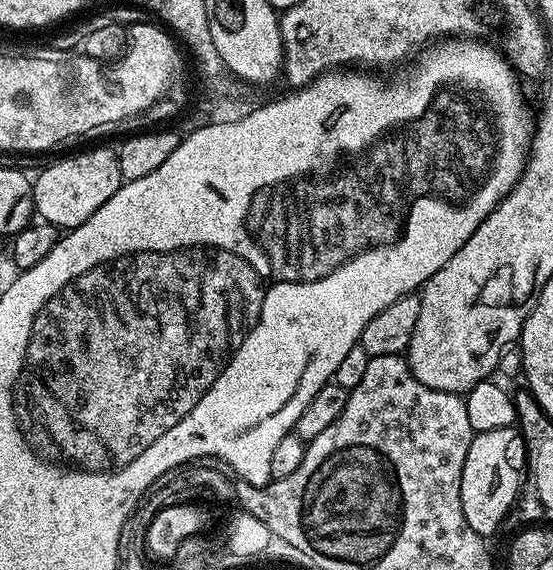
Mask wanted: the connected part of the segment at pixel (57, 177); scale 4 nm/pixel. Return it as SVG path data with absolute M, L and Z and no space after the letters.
M99 146L96 150L83 150L68 158L59 158L52 166L47 166L39 175L34 175L31 191L35 201L35 214L44 223L73 230L81 225L101 204L105 204L118 192L124 183L119 167L119 155L114 149Z

